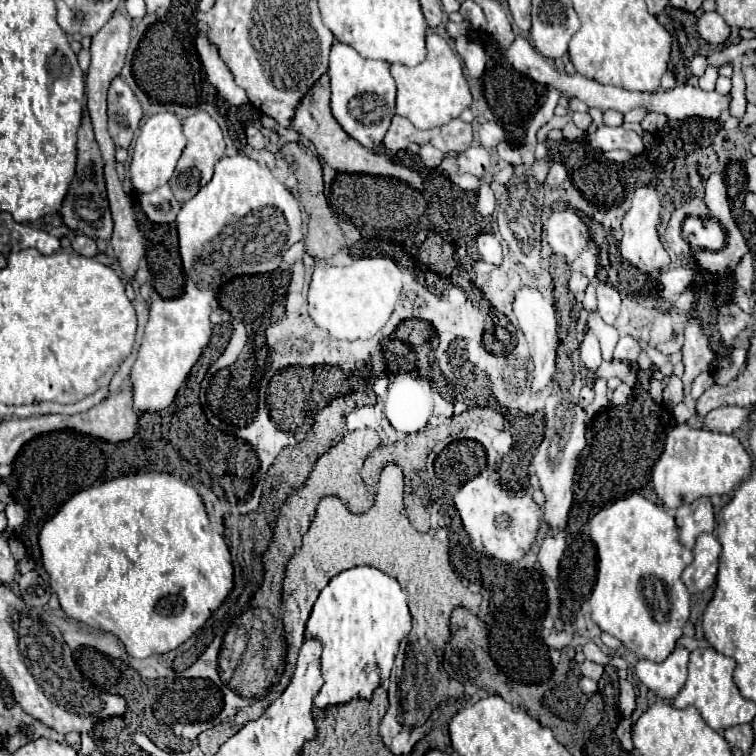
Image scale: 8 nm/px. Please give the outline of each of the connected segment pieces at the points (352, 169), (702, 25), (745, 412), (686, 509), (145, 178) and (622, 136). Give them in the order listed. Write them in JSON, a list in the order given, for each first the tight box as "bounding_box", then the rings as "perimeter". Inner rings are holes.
[{"bounding_box":[291,75,423,191],"perimeter":[[[321,75],[319,81],[303,95],[301,103],[297,105],[295,109],[295,115],[291,119],[291,127],[305,139],[309,139],[317,153],[323,157],[323,161],[333,167],[335,171],[341,171],[341,173],[365,173],[365,175],[389,175],[389,177],[397,177],[417,189],[423,191],[423,181],[421,177],[407,169],[407,167],[401,167],[401,165],[395,165],[387,155],[377,155],[375,151],[371,149],[365,149],[363,145],[359,145],[357,141],[353,141],[335,121],[335,117],[331,115],[331,109],[329,109],[329,77],[327,75]]]},{"bounding_box":[697,11,729,45],"perimeter":[[[717,11],[703,13],[697,21],[697,33],[713,45],[721,45],[729,39],[729,25]]]},{"bounding_box":[705,405,751,433],"perimeter":[[[727,405],[713,409],[707,417],[705,429],[721,429],[723,433],[733,433],[739,429],[743,423],[749,421],[751,409],[749,407],[739,407],[739,405]]]},{"bounding_box":[675,497,715,549],"perimeter":[[[699,497],[697,501],[683,505],[675,513],[679,525],[679,541],[693,549],[695,539],[701,533],[711,533],[715,527],[715,515],[709,497]]]},{"bounding_box":[131,113,185,193],"perimeter":[[[157,113],[151,115],[145,125],[141,127],[135,145],[133,145],[133,157],[131,157],[131,185],[137,193],[151,193],[159,185],[165,185],[173,171],[175,165],[185,149],[185,135],[181,131],[181,119],[173,113]]]},{"bounding_box":[591,127,645,155],"perimeter":[[[599,127],[591,135],[591,147],[601,149],[601,151],[611,151],[611,149],[623,149],[629,151],[631,155],[640,155],[645,151],[641,137],[635,131],[623,129],[623,127]]]}]

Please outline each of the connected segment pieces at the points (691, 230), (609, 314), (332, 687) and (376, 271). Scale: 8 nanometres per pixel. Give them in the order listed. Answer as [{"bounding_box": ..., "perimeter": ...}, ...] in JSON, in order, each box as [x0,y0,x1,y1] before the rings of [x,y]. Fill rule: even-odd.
[{"bounding_box":[683,217,727,251],"perimeter":[[[687,217],[683,223],[683,239],[691,245],[693,251],[697,251],[697,249],[717,251],[717,249],[725,247],[727,235],[717,219]]]},{"bounding_box":[597,295,621,325],"perimeter":[[[597,295],[597,307],[605,323],[613,325],[617,315],[619,315],[619,305],[621,305],[621,295]]]},{"bounding_box":[307,567,411,709],"perimeter":[[[351,567],[335,575],[317,597],[307,621],[307,637],[321,641],[323,687],[315,697],[319,709],[343,705],[353,699],[369,699],[389,679],[401,639],[411,629],[407,595],[397,579],[375,567]]]},{"bounding_box":[309,257,401,339],"perimeter":[[[365,257],[347,267],[317,267],[309,287],[309,315],[317,327],[337,339],[369,339],[387,323],[377,309],[395,301],[397,279],[401,279],[401,269],[389,257]]]}]

